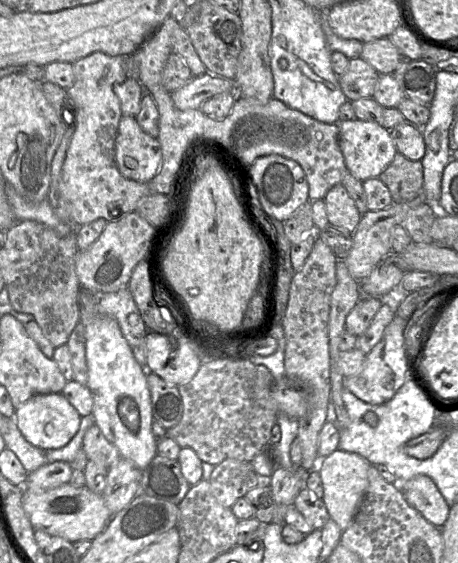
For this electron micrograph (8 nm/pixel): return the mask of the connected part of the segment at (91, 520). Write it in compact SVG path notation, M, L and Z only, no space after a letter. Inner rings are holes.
M69 483L41 494L26 492L23 487L22 505L34 530L43 530L71 543L81 540L92 541L104 530L112 517L102 494L93 493L86 486L74 487Z

